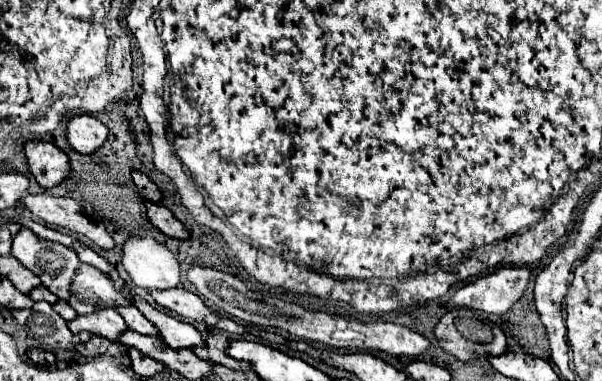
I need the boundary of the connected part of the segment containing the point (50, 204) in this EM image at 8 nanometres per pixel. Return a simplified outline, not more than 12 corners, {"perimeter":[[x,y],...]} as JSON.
{"perimeter":[[41,192],[23,204],[49,226],[83,234],[103,250],[115,246],[101,222],[73,198]]}

